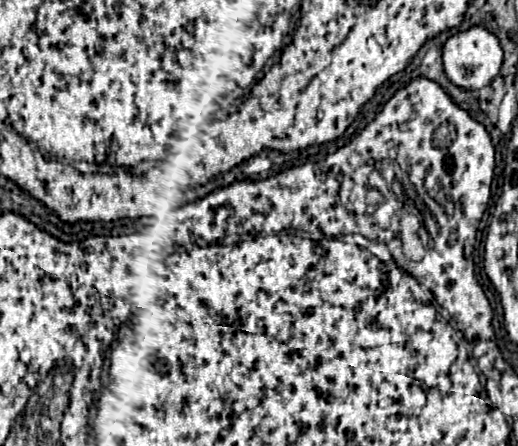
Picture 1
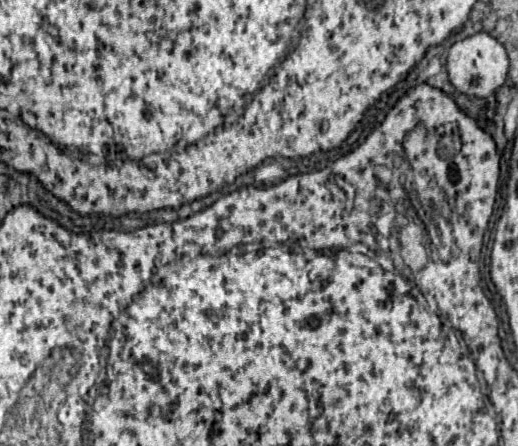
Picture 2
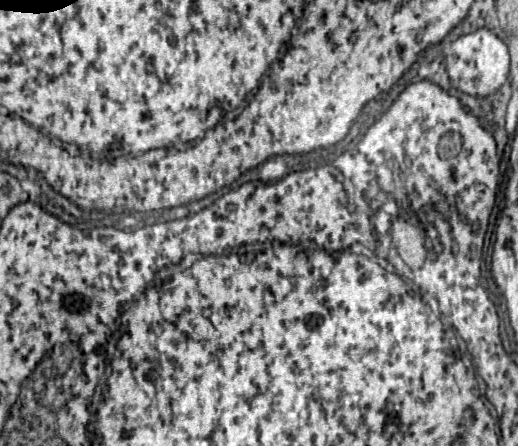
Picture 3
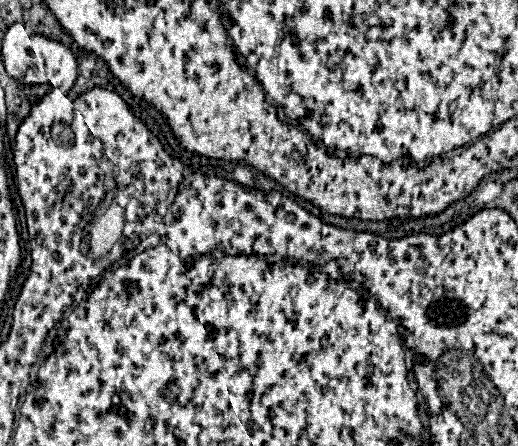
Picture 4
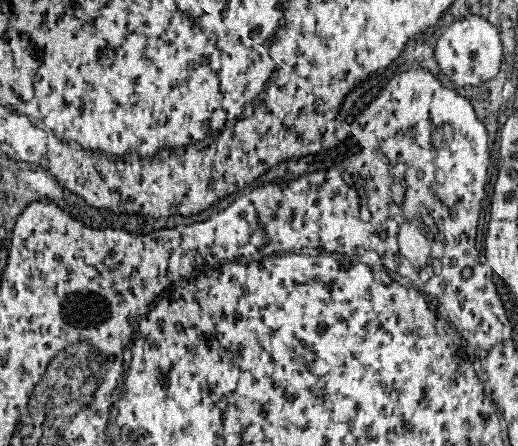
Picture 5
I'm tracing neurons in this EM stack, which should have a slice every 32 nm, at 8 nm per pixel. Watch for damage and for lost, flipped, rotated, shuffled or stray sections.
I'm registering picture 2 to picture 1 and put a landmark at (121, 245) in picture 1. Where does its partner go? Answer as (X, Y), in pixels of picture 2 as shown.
(131, 241)

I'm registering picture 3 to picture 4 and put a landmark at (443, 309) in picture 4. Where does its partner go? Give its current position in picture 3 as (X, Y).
(79, 299)

